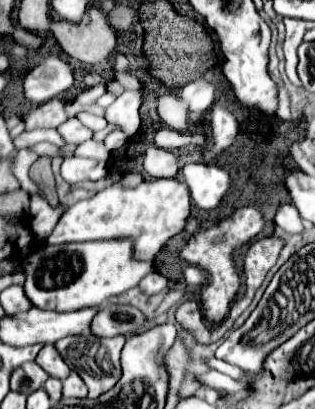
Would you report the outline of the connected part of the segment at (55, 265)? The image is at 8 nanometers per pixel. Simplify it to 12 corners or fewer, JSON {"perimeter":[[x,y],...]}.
{"perimeter":[[132,239],[48,245],[22,259],[34,307],[104,305],[155,270]]}

